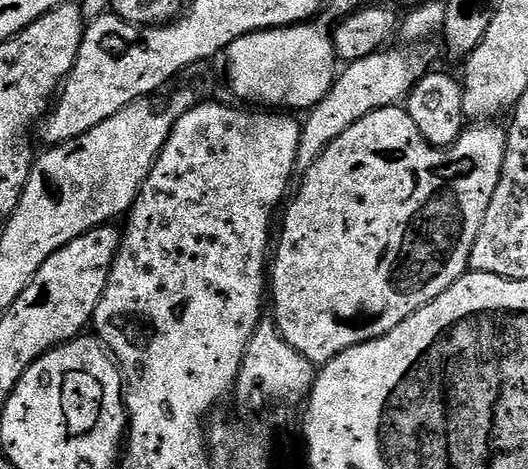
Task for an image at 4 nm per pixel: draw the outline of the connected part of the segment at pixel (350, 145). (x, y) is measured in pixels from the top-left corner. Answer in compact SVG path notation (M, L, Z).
M397 104L395 106L387 106L381 110L370 112L370 116L362 116L362 120L358 120L358 124L354 124L350 128L346 128L346 132L342 132L342 136L338 136L338 140L334 140L334 144L330 144L330 148L326 148L326 152L322 152L320 159L313 164L311 168L303 171L302 178L304 183L300 186L300 191L296 194L296 199L292 203L289 201L288 215L284 218L284 227L279 227L278 238L280 234L280 243L275 243L274 257L270 262L270 310L274 315L274 321L277 329L280 330L280 335L295 349L298 353L303 354L304 358L313 364L323 364L325 362L333 362L338 355L346 352L355 346L361 346L367 342L374 342L376 339L386 336L394 328L398 328L398 324L402 324L414 312L418 312L426 304L430 304L438 296L442 296L442 292L446 292L451 288L458 279L463 278L466 271L469 269L468 261L470 260L470 252L474 248L474 240L478 236L478 232L482 228L482 220L486 220L486 208L490 208L490 200L494 200L494 188L498 188L498 180L500 179L500 172L502 170L502 160L506 154L506 140L508 139L507 133L503 129L499 130L496 124L489 125L485 128L480 124L472 124L465 129L461 134L460 139L447 148L435 148L420 135L418 128L414 128L414 120L410 120L407 109L403 105Z

